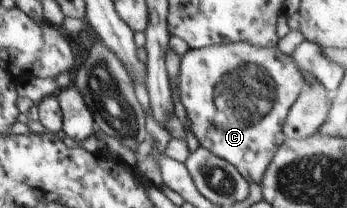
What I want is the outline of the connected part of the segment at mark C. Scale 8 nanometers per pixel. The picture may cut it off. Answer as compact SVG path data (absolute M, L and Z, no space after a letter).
M229 42L190 49L181 56L177 83L181 103L192 125L191 131L200 146L235 166L248 183L256 182L261 185L265 168L286 140L283 133L285 118L293 102L305 88L302 72L292 56L284 54L277 46L262 48L249 42Z

